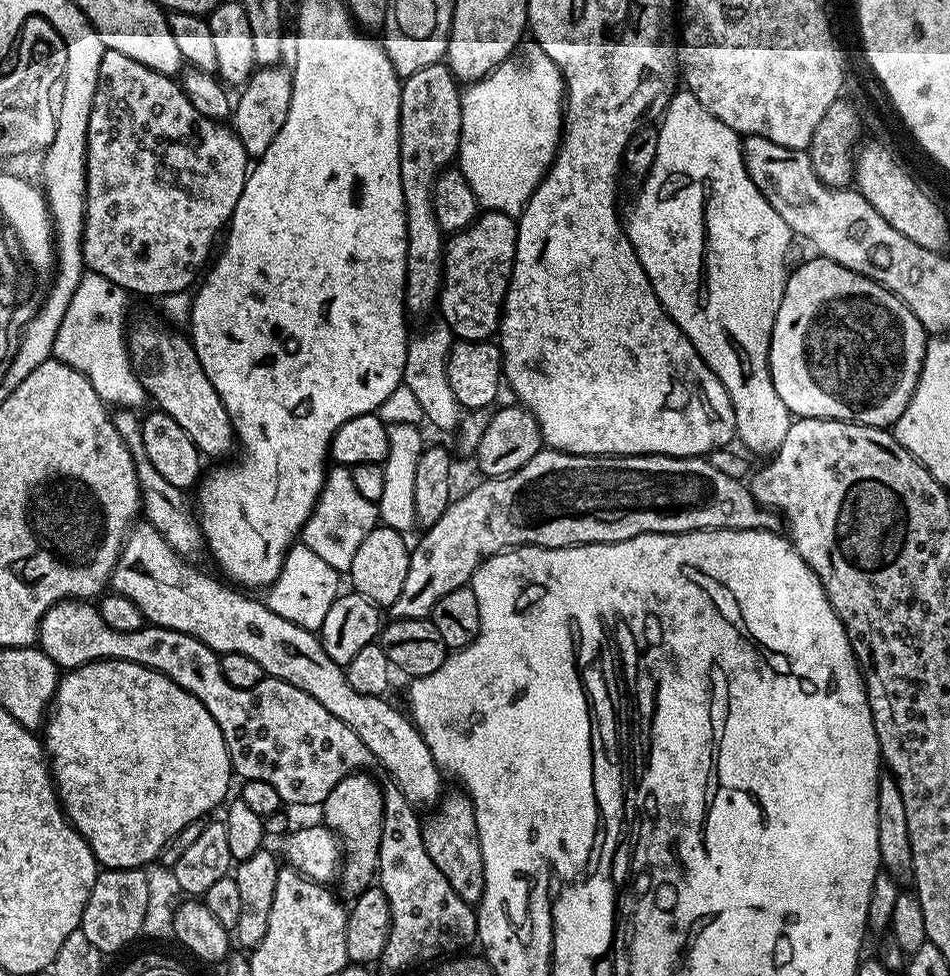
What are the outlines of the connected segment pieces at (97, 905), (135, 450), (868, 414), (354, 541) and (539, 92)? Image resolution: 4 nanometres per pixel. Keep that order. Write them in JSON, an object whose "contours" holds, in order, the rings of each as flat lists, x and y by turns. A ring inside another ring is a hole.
{"contours":[[[139,867,135,868,109,868,107,870,101,871,96,877,94,886,90,890,90,898,86,902,84,907,84,913,80,919,79,931,86,934,86,938,90,938,90,942,94,942,94,946,98,946,98,950,105,954,111,954,111,952,116,952,119,948,124,948,128,943,131,942,135,936,139,937,143,930,143,919,146,915,146,904,147,904,147,878,146,875]],[[117,411,113,415,112,421,118,430,118,434,122,434,122,438,134,458,134,466,140,483,142,512,147,523,152,524,154,530,158,530,158,534,162,534,162,538,166,538,166,542,170,542,170,546,175,552,180,553,185,558,192,558,192,555,199,548,205,547,204,536,200,532,200,521,193,505,190,500,190,505,188,505,188,500,184,497,187,495,181,489,170,486,170,482,166,482,166,478,162,478,162,474,158,474,158,470,154,470,154,462,150,462,150,458,146,458,146,450,142,446,141,417,135,416,132,412,119,413]],[[817,255,815,259,808,260,805,264,798,265,797,268,795,265,791,269,786,282,786,290,782,294,782,306,778,306,772,341,768,347,768,365,774,382,774,390,778,390,778,398,782,398,782,402,786,402,793,417,809,416,823,420,846,420,854,424,865,424,871,428,887,429,889,426,895,425,897,418,902,414,902,410,906,410,906,406,914,394,929,337,918,318,890,289,884,288,878,281,855,273,854,270,850,270,838,262,827,260,824,256]],[[336,464,329,469,325,477,315,510,304,524,300,538,308,548,318,554,325,567,337,573,347,573,352,569,358,546,365,540,366,534,377,527,379,520,377,503,362,497,354,485,351,469,347,465]],[[535,46,529,48,524,60,504,60,497,64,489,76,469,83,460,98,462,134,459,159,472,160,472,189,479,194,478,199,485,209,504,212,513,218,523,212,533,190,543,182,545,174,552,167,552,161,558,155,566,105,564,76,560,68,542,49]]]}

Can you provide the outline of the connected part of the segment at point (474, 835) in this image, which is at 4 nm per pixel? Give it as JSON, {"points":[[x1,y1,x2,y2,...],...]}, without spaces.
{"points":[[445,791,435,805,433,816,424,816,422,831,426,854,430,854,430,862,442,870,442,878,454,886,454,892,467,904,479,905,484,893,484,863,482,862,482,850,478,838,478,826,472,799,467,792]]}

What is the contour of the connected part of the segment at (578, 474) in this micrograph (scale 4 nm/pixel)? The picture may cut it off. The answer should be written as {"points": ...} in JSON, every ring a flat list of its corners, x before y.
{"points":[[542,450,526,462,518,471,508,476,481,479,481,484,476,484,465,496,457,495,449,504,446,514,438,518,438,522,427,525,424,537,409,551,408,569,406,570,406,582,402,585,402,594,390,605,390,612,395,619,422,619,431,617,432,608,443,598,450,594,450,590,458,590,465,587,471,581,472,576,478,570,480,563,489,556,497,556,500,552,507,552,510,548,572,548,576,544,613,544,622,542,626,538,634,538,643,532,702,532,706,528,737,528,738,530,776,530,781,527,782,520,772,509,752,497,752,492,744,480,735,480,718,470,707,458,693,458,690,456,575,456,569,452,557,452,555,450]]}

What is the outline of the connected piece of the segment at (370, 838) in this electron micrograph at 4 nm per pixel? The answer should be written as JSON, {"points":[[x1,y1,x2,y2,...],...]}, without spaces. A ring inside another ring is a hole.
{"points":[[364,770,352,772,324,799,323,823,342,841,343,864,338,873,338,884,351,894,365,892,377,879,380,866,380,839,384,829,384,788]]}

